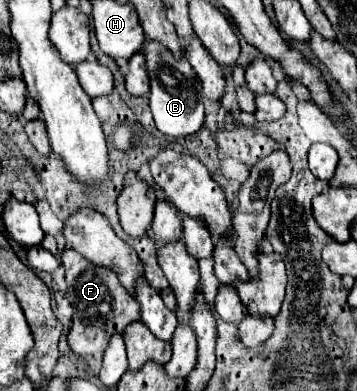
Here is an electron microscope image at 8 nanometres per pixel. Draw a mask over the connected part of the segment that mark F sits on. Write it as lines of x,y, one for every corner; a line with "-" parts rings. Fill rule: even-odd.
67,250
61,254
61,264
65,268
67,282
67,298
73,306
73,326
69,330
69,346
77,356
93,356
97,352
105,352
107,342
113,332
125,334
125,328
139,320
139,304
131,294
119,284
117,276
109,268
101,268
91,264
87,258
79,256
75,250

